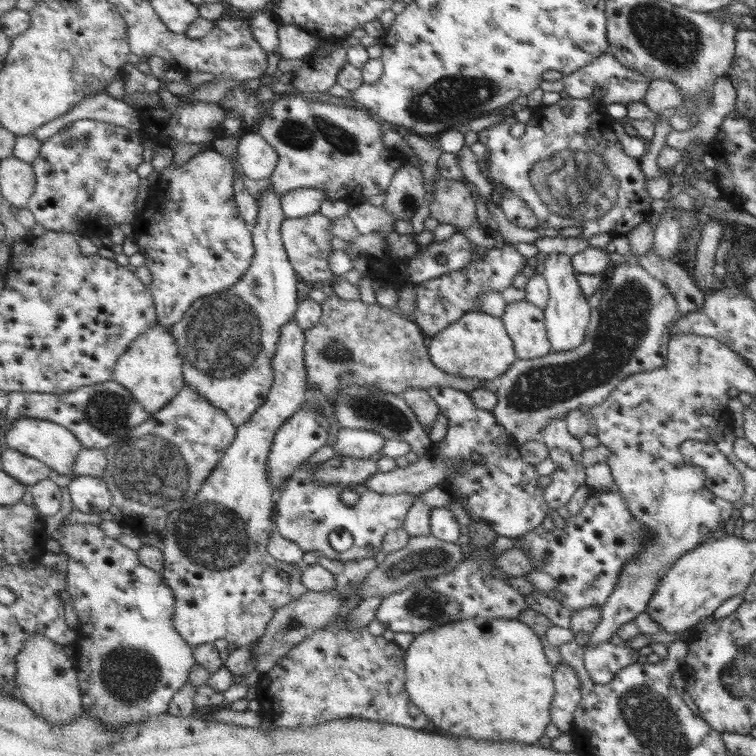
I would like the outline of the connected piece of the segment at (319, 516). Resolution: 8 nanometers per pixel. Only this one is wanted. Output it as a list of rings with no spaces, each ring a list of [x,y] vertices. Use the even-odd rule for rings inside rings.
[[[305,464],[303,466],[300,465],[292,472],[282,493],[277,497],[276,532],[296,542],[305,552],[314,553],[319,560],[322,557],[337,561],[373,558],[377,556],[377,552],[382,551],[385,537],[390,530],[404,528],[409,509],[416,500],[415,495],[408,493],[401,495],[377,494],[377,492],[371,492],[363,483],[349,486],[341,486],[341,484],[327,486],[327,484],[319,484],[319,481],[316,481],[316,471],[317,467],[307,468]],[[345,488],[351,488],[351,490],[359,492],[359,496],[361,496],[361,499],[359,499],[359,502],[354,507],[347,506],[341,500],[341,494],[345,492]],[[337,528],[345,530],[353,536],[353,545],[346,551],[337,552],[329,544],[329,536]]]

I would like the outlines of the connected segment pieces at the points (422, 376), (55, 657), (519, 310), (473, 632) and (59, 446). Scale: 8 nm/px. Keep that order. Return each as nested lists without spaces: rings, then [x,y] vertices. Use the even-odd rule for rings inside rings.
[[[333,294],[323,301],[322,311],[321,320],[306,330],[305,349],[309,383],[318,385],[323,404],[331,405],[340,388],[350,384],[368,384],[399,395],[406,388],[431,386],[448,386],[465,392],[483,389],[485,380],[463,378],[435,366],[422,328],[395,309],[385,309],[378,303],[365,304],[360,299],[345,300]]]
[[[36,632],[18,656],[18,695],[33,711],[42,714],[54,724],[69,724],[76,716],[84,714],[83,694],[78,679],[78,669],[73,659],[63,652],[61,645],[44,634]]]
[[[526,299],[509,303],[502,319],[519,359],[541,358],[553,351],[542,307]]]
[[[471,618],[467,620],[458,620],[438,626],[415,635],[413,641],[409,645],[407,653],[407,690],[410,690],[411,701],[417,705],[429,718],[431,722],[435,722],[435,726],[439,726],[441,730],[455,734],[455,736],[471,736],[471,738],[479,738],[479,740],[495,740],[495,742],[509,742],[509,740],[517,740],[523,744],[537,744],[543,736],[547,726],[552,722],[551,704],[554,702],[556,686],[554,683],[554,667],[549,664],[547,656],[545,656],[545,648],[543,648],[543,638],[537,636],[533,632],[531,626],[511,618]]]
[[[19,419],[6,432],[6,443],[8,449],[21,451],[22,454],[30,455],[49,466],[55,474],[66,474],[74,477],[74,467],[78,456],[84,448],[75,434],[71,433],[65,426],[60,426],[45,419]]]

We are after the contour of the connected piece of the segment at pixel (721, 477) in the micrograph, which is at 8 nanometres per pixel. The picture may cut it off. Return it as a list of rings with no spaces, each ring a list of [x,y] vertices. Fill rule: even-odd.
[[[687,439],[678,447],[685,464],[697,466],[703,472],[703,486],[721,503],[732,504],[743,496],[743,480],[739,472],[733,468],[726,457],[720,454],[714,445],[703,444],[697,440]]]

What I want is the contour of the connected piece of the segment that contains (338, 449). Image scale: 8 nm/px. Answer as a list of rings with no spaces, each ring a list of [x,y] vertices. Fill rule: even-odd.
[[[340,427],[331,447],[338,457],[370,459],[373,454],[381,453],[385,441],[373,431]]]

